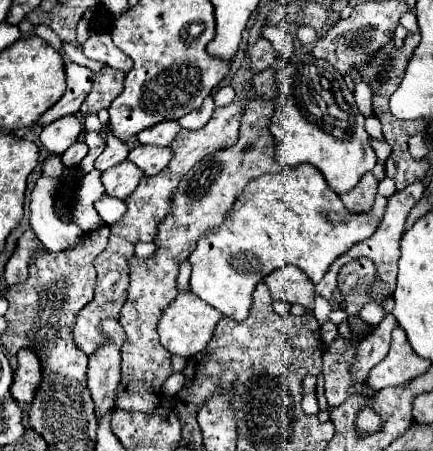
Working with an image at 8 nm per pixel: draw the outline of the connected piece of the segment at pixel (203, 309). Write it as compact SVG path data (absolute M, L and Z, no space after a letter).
M183 291L175 297L175 301L163 311L159 323L157 323L157 331L161 337L163 347L171 353L171 355L179 355L179 357L193 357L197 353L201 353L215 331L215 325L219 323L223 315L219 311L215 311L211 305L203 303L197 295L191 295L191 291Z

